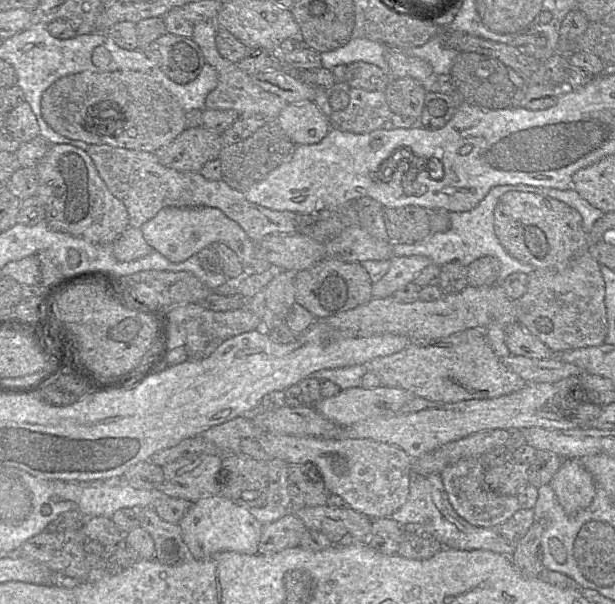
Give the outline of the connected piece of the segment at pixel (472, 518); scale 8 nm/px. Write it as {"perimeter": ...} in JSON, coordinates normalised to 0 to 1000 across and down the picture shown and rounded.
{"perimeter":[[[758,758],[725,773],[715,788],[730,831],[746,854],[772,871],[807,873],[833,856],[847,839],[841,821],[811,820],[795,811],[787,796],[789,781],[780,758]]]}

